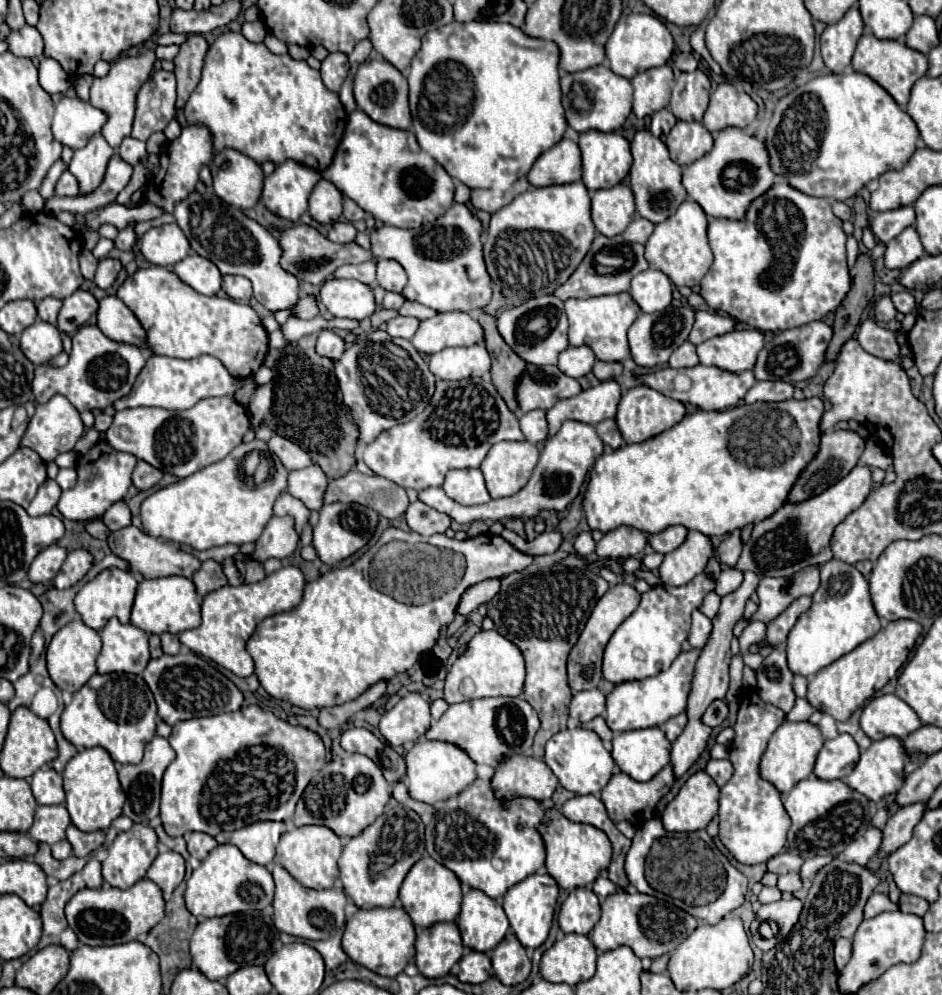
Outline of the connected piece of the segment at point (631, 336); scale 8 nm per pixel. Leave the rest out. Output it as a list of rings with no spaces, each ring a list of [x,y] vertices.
[[[667,307],[665,311],[659,313],[639,313],[637,321],[633,321],[633,325],[629,327],[627,339],[629,339],[629,347],[631,347],[631,357],[637,365],[641,367],[659,367],[659,365],[667,365],[669,355],[687,341],[689,331],[693,327],[693,311],[691,307]]]

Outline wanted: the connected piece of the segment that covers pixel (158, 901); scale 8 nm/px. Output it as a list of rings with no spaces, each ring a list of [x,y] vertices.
[[[149,879],[137,881],[129,889],[81,889],[65,905],[65,917],[75,931],[79,943],[89,947],[119,945],[135,941],[141,933],[155,927],[165,915],[165,901],[161,889]]]

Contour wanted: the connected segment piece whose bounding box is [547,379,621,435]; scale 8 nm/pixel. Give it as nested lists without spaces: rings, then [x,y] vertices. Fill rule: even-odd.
[[[609,379],[581,391],[577,397],[557,401],[547,411],[549,435],[555,435],[565,419],[583,421],[589,425],[597,425],[603,419],[613,419],[617,413],[619,399],[621,399],[621,387],[613,379]]]

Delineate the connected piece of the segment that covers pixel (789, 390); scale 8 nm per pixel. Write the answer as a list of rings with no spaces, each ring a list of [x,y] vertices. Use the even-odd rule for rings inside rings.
[[[757,381],[745,395],[745,403],[787,401],[793,397],[793,385],[785,381]]]

